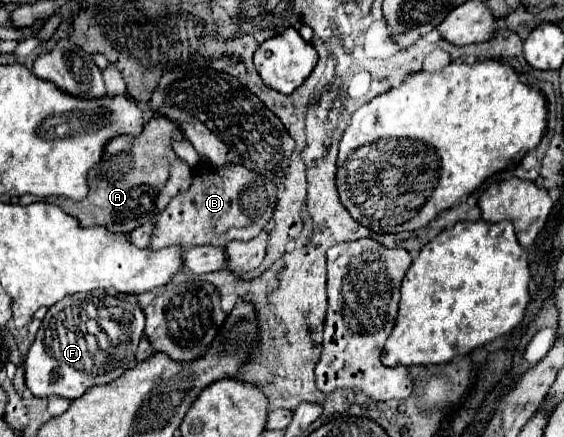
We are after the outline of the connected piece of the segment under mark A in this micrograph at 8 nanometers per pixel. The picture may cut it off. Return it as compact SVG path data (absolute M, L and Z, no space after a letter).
M164 115L152 117L142 135L118 137L106 145L100 169L90 171L90 193L86 199L82 199L82 203L56 195L46 197L44 201L56 203L64 213L76 217L82 227L104 225L114 233L130 233L136 227L150 223L176 195L190 189L192 169L176 155L172 147L172 143L182 137L182 127L176 121L166 119Z

